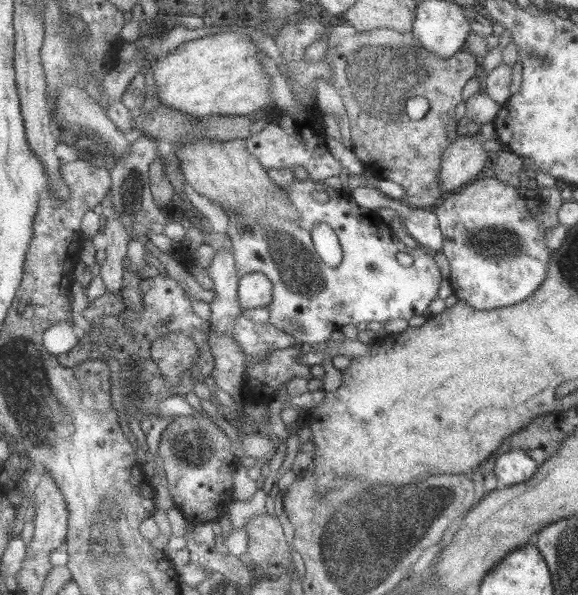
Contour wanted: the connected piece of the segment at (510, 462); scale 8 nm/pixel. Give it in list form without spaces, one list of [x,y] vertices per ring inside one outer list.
[[[503,447],[497,452],[497,460],[494,464],[496,480],[501,488],[519,485],[535,475],[537,463],[523,449],[508,449]]]

